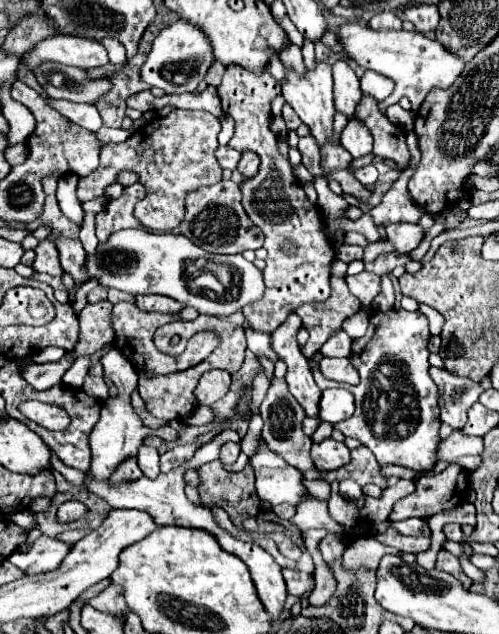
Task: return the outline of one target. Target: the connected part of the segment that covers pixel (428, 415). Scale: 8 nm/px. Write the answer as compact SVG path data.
M406 309L372 311L366 335L352 341L352 351L348 357L350 363L360 373L360 383L352 387L352 385L344 385L338 381L330 381L318 369L314 369L314 379L320 389L342 385L344 389L348 389L354 395L354 399L356 399L354 415L346 421L336 423L334 427L340 429L346 437L354 437L362 445L366 445L374 453L378 463L394 463L394 465L402 465L402 467L408 467L414 471L432 469L432 465L434 465L436 447L440 443L440 437L438 437L440 417L438 417L436 385L428 373L428 369L430 369L430 363L428 363L430 351L426 349L428 339L430 339L428 321L420 311L406 311Z

